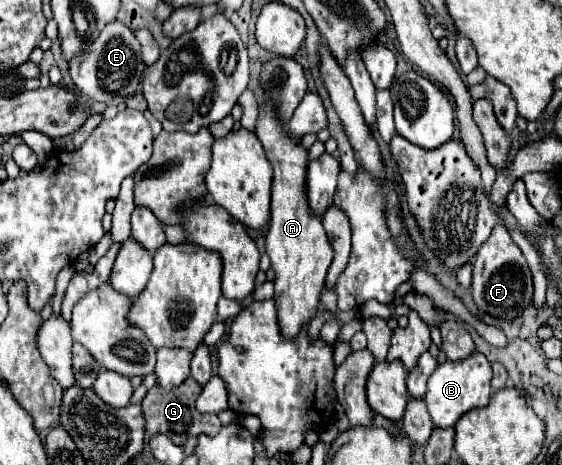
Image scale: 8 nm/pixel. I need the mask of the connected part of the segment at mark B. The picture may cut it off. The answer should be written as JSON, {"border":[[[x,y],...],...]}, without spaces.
{"border":[[[472,353],[466,359],[444,361],[442,365],[438,365],[438,369],[434,369],[434,373],[430,375],[428,391],[424,397],[432,423],[440,429],[446,429],[446,427],[456,425],[456,421],[466,411],[476,409],[476,407],[486,407],[488,399],[492,395],[490,379],[492,379],[492,367],[482,353]]]}

